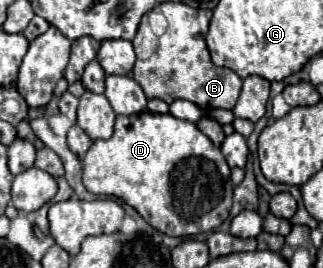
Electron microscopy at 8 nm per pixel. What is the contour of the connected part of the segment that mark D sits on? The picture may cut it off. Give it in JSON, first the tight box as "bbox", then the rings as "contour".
{"bbox":[82,111,232,237],"contour":[[[144,111],[128,117],[118,115],[114,135],[106,141],[94,141],[82,165],[82,181],[90,193],[102,197],[116,197],[132,205],[148,225],[170,237],[194,237],[198,233],[214,231],[230,215],[232,183],[230,167],[222,151],[214,147],[214,143],[204,133],[200,133],[194,123],[176,119],[170,113],[158,115]]]}

